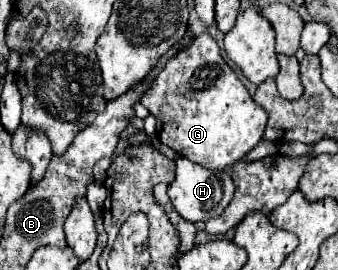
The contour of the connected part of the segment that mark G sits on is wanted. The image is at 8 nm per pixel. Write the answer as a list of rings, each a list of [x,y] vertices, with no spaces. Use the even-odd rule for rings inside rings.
[[[208,33],[194,37],[186,49],[178,51],[166,61],[162,71],[154,77],[150,89],[142,95],[140,103],[156,117],[156,131],[164,145],[172,147],[178,155],[190,159],[192,163],[212,171],[224,171],[236,161],[244,159],[262,141],[268,121],[266,111],[252,99],[234,69],[222,59],[218,43]]]

